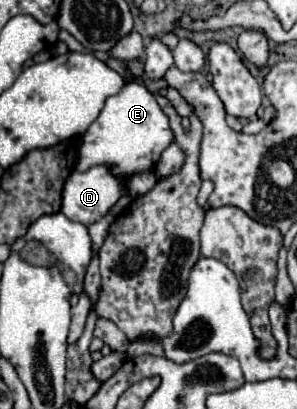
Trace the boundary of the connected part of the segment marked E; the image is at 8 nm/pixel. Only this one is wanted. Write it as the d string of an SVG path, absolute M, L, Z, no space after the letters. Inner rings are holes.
M128 82L118 94L106 100L100 116L82 134L76 170L86 172L92 166L106 166L114 176L122 176L126 180L134 174L156 168L160 154L172 144L172 140L174 134L170 130L168 116L158 106L154 94L138 82Z

